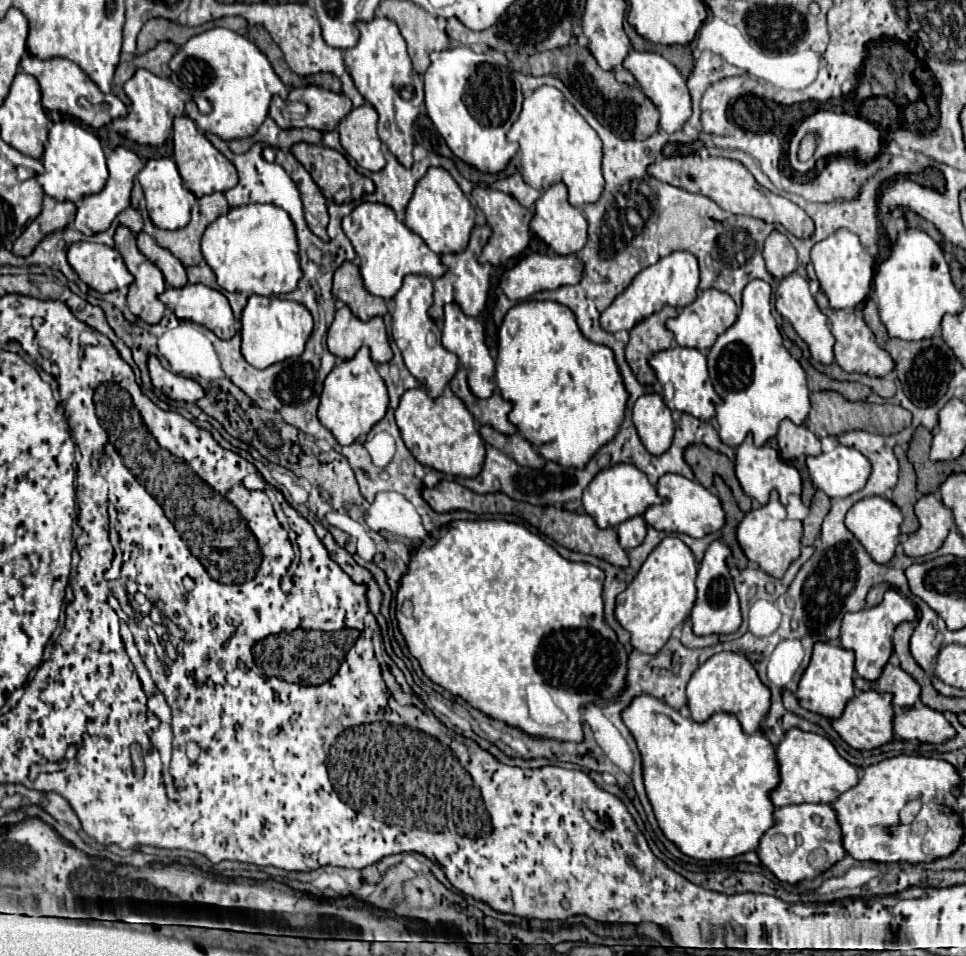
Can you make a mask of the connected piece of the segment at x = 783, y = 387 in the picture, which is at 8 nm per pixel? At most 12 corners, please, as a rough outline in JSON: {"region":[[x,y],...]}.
{"region":[[770,285],[708,351],[720,439],[764,445],[800,425],[804,369],[782,345]]}

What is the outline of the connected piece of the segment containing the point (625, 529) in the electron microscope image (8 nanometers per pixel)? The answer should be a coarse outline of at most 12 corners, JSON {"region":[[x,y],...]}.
{"region":[[642,515],[616,527],[624,549],[634,549],[646,537]]}

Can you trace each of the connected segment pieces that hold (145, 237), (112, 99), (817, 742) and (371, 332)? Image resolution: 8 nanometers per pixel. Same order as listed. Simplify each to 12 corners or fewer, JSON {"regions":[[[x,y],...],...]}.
{"regions":[[[146,231],[138,249],[162,271],[170,287],[188,283],[184,265]],[[26,53],[22,71],[40,83],[48,111],[100,129],[126,117],[74,61]],[[788,729],[776,745],[774,807],[832,803],[858,783],[826,737]],[[342,305],[328,349],[350,361],[362,345],[374,363],[392,359],[382,317],[360,321]]]}

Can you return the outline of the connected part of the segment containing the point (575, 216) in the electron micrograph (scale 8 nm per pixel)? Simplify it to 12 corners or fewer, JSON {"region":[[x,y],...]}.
{"region":[[562,183],[536,201],[530,229],[558,255],[588,241]]}

